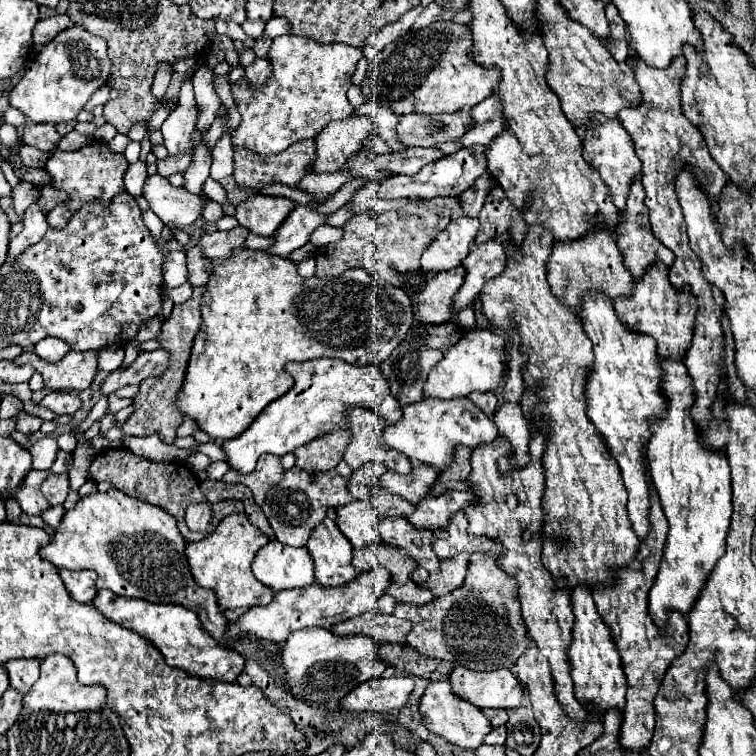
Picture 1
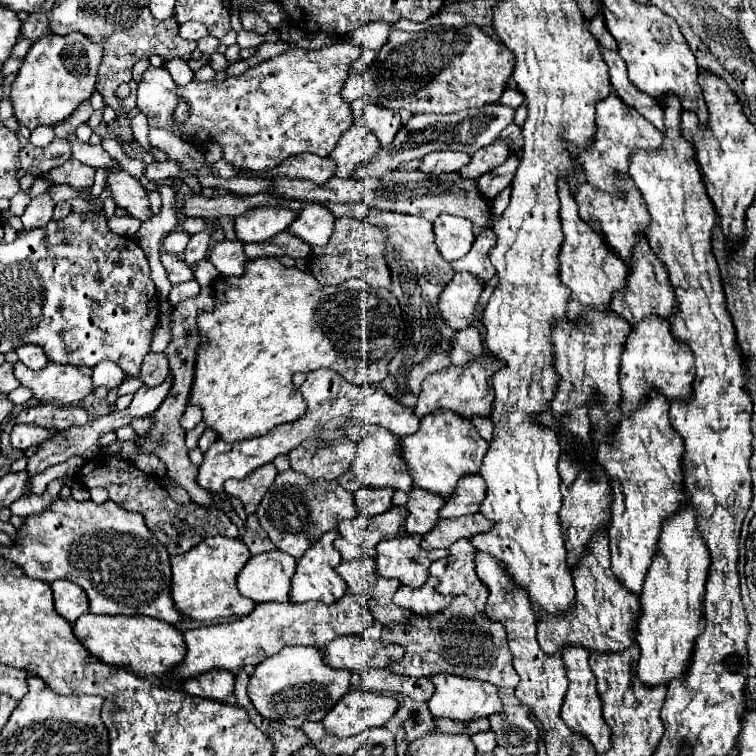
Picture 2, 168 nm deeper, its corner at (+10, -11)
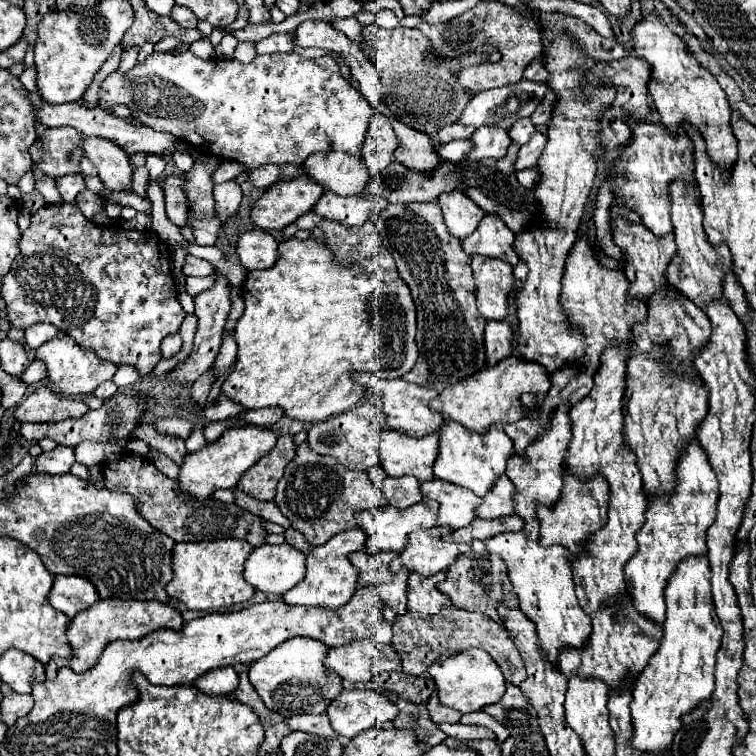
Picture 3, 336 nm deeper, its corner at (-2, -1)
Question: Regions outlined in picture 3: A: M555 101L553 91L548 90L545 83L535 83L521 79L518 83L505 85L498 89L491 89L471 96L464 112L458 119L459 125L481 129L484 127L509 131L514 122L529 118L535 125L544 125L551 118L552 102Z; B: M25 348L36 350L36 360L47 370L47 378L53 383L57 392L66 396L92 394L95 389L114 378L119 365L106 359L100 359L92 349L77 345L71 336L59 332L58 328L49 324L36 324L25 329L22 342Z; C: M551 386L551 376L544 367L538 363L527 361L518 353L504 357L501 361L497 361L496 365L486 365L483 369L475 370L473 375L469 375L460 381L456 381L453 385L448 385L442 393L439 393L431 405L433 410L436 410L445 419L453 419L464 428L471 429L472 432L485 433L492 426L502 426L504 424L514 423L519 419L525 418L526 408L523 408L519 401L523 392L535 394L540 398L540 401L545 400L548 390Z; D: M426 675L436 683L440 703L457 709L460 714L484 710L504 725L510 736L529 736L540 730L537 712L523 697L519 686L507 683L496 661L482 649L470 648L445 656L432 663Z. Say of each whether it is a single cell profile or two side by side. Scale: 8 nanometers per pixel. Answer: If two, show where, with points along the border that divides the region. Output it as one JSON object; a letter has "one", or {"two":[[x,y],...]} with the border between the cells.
{"A":{"two":[[548,90],[534,107],[529,118]]},"B":{"two":[[59,332],[53,339],[44,342],[35,349]]},"C":"one","D":{"two":[[507,683],[500,698],[488,704],[484,709]]}}

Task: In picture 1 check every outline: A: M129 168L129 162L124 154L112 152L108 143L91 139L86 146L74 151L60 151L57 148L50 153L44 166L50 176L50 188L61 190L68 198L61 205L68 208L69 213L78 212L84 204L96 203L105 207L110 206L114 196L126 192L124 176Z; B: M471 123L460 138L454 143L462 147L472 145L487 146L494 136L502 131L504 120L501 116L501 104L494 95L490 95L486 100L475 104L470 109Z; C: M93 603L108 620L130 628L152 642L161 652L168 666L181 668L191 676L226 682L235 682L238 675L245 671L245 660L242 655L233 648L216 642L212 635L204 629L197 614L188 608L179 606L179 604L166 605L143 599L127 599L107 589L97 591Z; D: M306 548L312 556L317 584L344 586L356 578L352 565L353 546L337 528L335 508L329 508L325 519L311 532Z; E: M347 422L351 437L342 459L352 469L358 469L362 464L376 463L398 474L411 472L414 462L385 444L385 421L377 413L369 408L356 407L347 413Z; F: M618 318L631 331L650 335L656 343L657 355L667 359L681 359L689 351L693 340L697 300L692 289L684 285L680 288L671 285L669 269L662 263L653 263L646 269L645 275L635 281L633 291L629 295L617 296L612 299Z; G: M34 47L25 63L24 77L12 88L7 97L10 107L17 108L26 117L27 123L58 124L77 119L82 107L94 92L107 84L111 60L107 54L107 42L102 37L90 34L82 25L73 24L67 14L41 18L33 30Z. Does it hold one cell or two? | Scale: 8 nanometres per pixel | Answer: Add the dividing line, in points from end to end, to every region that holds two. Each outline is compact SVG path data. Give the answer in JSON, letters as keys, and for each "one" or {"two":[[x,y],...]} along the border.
{"A":"one","B":"one","C":"one","D":"one","E":"one","F":"one","G":{"two":[[73,24],[60,31],[46,43],[34,45]]}}

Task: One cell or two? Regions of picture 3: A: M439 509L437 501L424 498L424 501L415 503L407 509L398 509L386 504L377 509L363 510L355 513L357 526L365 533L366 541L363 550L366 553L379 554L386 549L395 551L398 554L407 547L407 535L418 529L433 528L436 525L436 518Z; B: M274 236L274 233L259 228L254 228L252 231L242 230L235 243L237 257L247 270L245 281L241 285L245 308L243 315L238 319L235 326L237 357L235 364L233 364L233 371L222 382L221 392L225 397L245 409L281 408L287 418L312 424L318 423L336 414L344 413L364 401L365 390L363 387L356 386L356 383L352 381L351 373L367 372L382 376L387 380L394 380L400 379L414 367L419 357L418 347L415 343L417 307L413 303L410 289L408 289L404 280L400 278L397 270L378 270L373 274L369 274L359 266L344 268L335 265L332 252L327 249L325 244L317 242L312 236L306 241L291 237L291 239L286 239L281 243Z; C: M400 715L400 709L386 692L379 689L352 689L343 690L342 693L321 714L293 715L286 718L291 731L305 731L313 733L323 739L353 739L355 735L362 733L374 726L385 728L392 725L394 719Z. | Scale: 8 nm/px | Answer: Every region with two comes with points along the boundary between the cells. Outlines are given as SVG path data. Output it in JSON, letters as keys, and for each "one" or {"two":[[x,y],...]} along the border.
{"A":"one","B":{"two":[[279,243],[276,248],[277,256],[270,266],[247,271]]},"C":{"two":[[325,711],[329,723],[340,738]]}}

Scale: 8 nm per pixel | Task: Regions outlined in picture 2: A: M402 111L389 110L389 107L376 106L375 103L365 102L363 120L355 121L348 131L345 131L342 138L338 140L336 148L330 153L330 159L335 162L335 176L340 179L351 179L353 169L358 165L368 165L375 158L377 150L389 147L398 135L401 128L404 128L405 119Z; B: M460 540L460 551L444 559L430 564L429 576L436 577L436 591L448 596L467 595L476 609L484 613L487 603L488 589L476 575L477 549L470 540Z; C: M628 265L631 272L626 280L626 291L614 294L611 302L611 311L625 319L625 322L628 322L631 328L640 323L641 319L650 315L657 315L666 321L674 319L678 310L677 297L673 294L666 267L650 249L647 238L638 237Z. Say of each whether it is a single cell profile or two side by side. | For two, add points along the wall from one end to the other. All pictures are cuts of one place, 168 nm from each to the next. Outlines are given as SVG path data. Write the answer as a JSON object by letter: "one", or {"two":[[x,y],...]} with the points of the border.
{"A":{"two":[[360,122],[371,131],[381,147]]},"B":"one","C":"one"}

